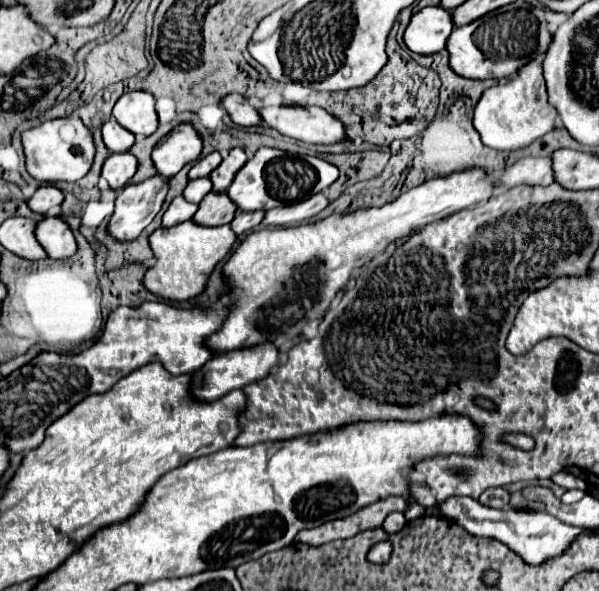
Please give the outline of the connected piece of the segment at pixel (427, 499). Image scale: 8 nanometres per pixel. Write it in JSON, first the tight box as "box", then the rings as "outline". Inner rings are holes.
{"box":[414,483,436,515],"outline":[[[414,483],[414,497],[418,497],[418,503],[422,503],[424,507],[428,507],[428,511],[426,511],[428,515],[430,515],[430,513],[436,513],[434,509],[430,509],[432,505],[436,504],[436,498],[432,495],[432,491],[430,491],[428,487]]]}

